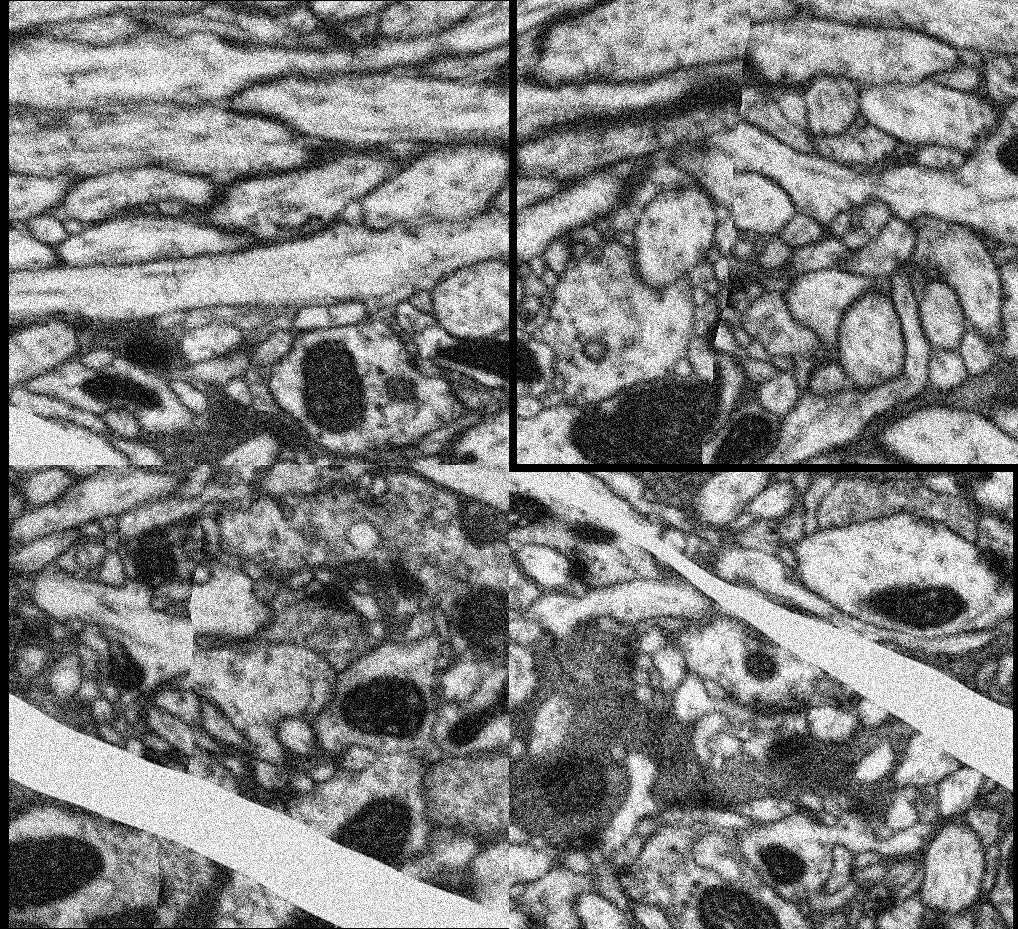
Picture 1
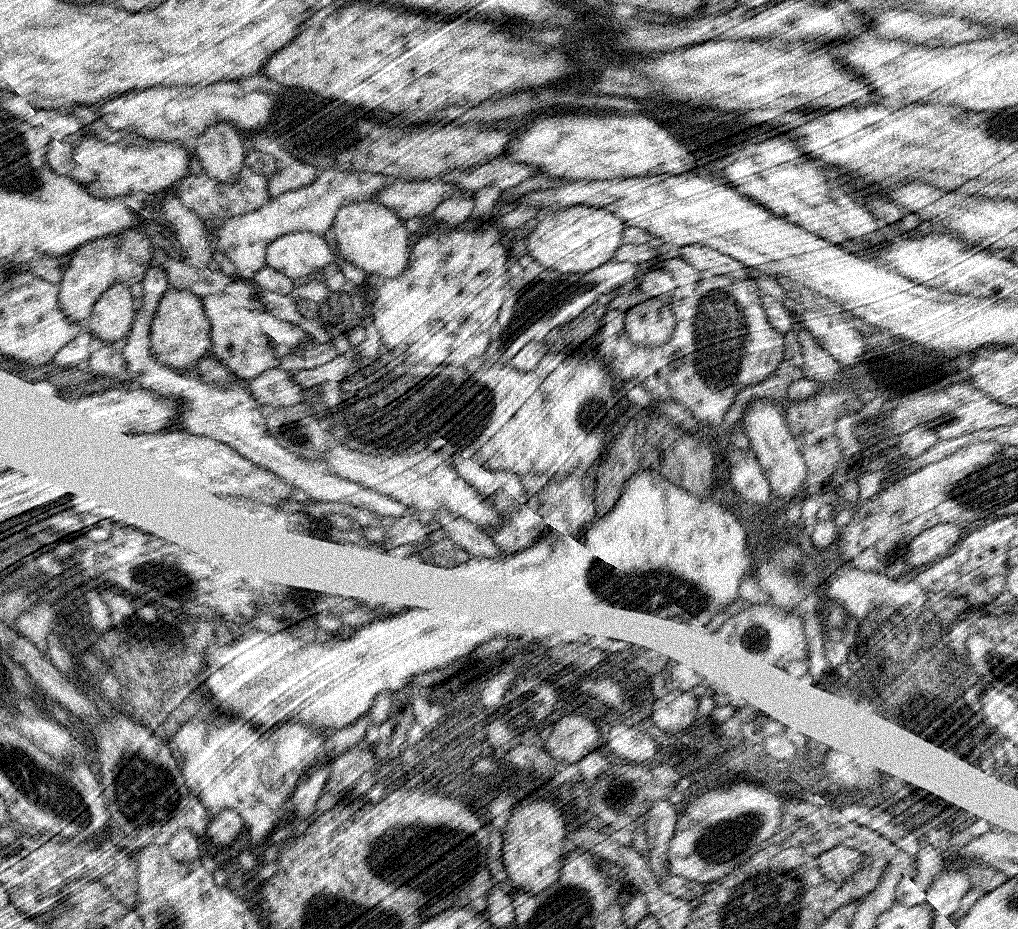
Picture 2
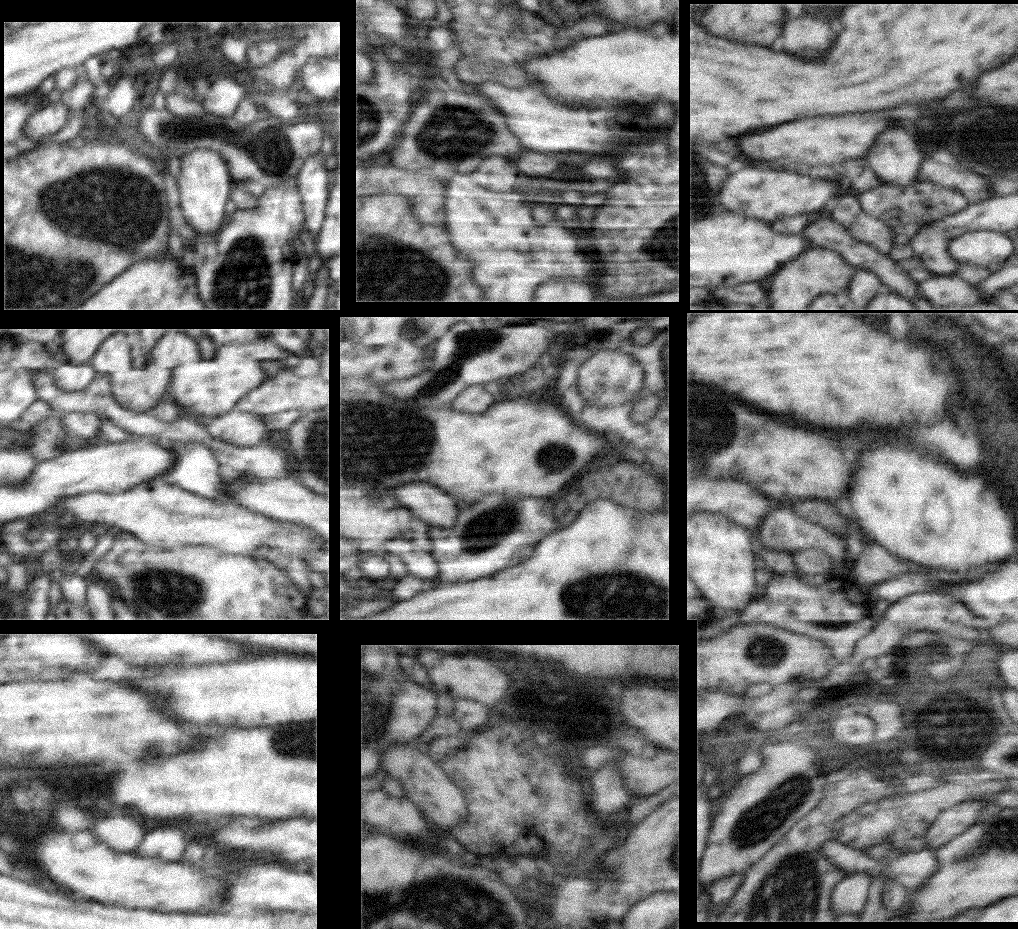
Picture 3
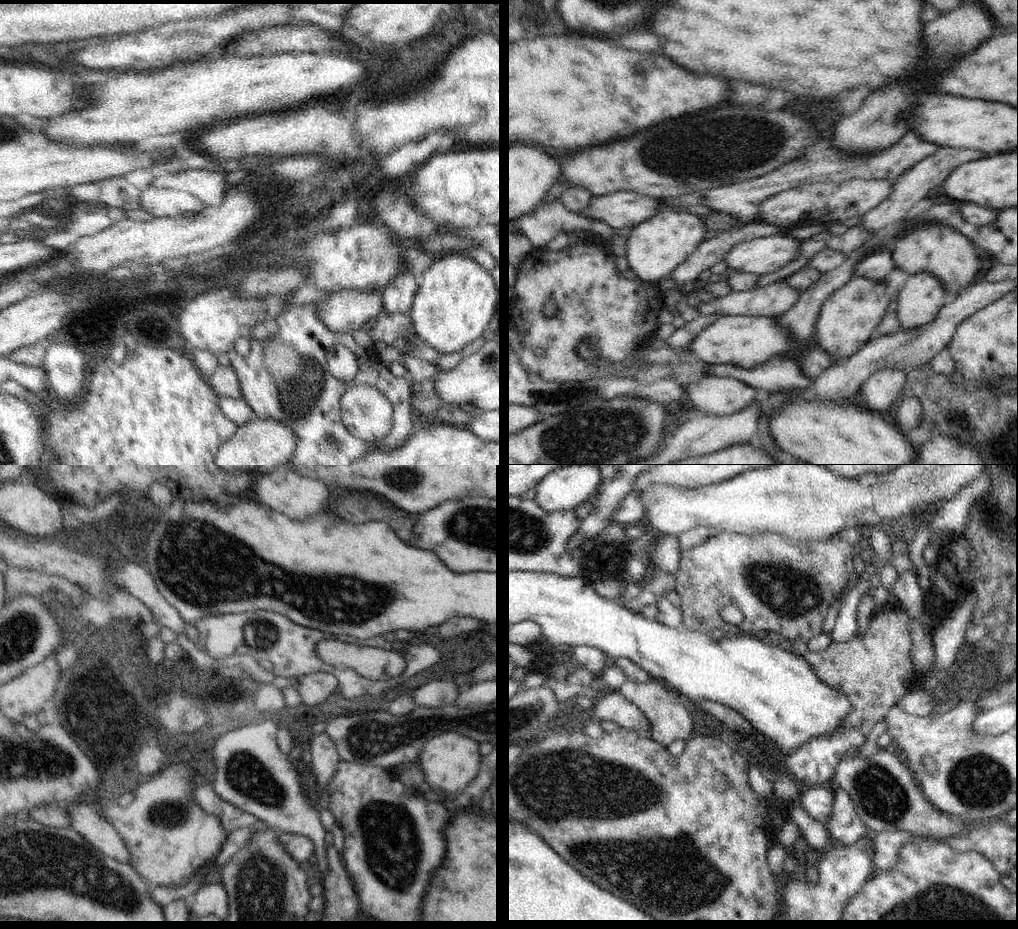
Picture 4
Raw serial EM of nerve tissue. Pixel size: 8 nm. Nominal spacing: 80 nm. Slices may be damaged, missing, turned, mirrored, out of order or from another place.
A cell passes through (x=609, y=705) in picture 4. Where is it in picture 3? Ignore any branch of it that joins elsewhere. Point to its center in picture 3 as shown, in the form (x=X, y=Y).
(x=49, y=119)

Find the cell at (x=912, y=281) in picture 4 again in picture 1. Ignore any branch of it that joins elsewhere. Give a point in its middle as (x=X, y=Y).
(x=942, y=315)

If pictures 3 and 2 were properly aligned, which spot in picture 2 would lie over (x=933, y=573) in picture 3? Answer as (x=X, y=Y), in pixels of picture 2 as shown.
(x=583, y=185)

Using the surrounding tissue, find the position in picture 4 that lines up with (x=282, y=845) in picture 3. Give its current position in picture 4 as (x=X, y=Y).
(x=29, y=214)

